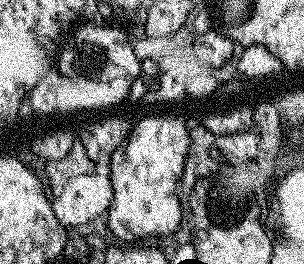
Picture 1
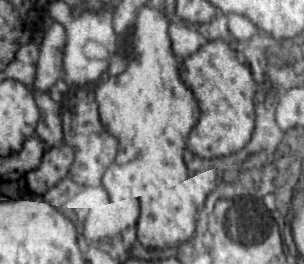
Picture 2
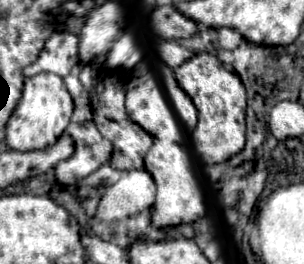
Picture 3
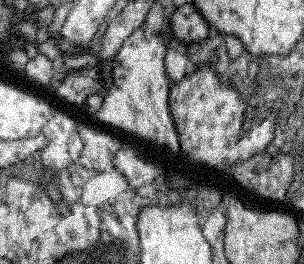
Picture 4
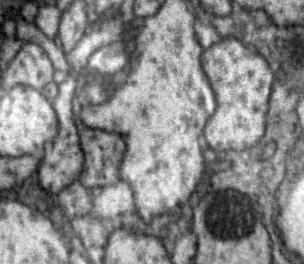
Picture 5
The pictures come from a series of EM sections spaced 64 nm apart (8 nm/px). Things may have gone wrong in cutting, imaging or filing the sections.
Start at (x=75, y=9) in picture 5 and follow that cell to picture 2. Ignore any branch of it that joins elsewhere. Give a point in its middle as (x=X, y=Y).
(x=50, y=64)

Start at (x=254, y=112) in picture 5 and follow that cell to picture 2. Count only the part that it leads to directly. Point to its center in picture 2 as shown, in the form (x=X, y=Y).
(x=225, y=90)

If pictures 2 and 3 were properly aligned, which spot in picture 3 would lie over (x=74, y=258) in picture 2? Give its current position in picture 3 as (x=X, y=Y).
(x=75, y=251)

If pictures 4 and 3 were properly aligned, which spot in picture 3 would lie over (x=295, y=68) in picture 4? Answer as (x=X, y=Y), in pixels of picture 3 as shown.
(x=298, y=53)

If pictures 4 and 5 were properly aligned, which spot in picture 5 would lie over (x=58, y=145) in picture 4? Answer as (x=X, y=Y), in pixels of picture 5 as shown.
(x=59, y=162)

